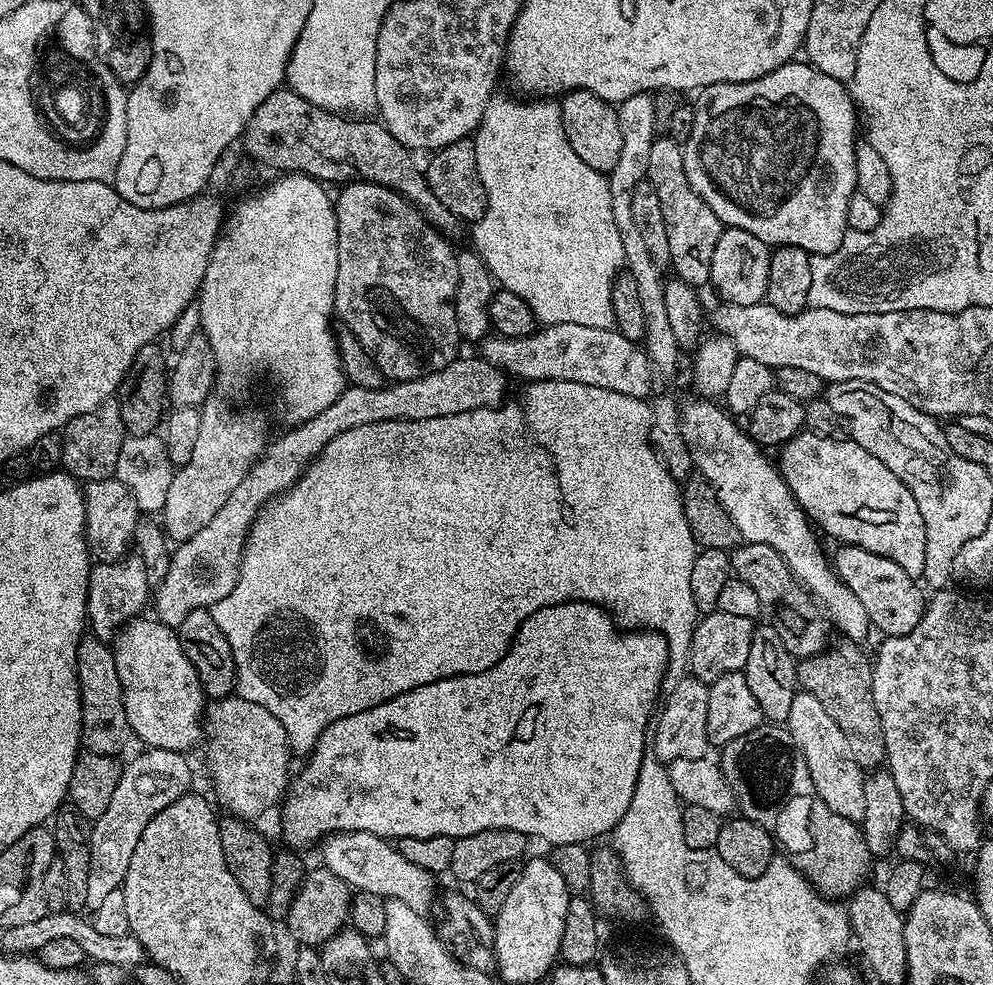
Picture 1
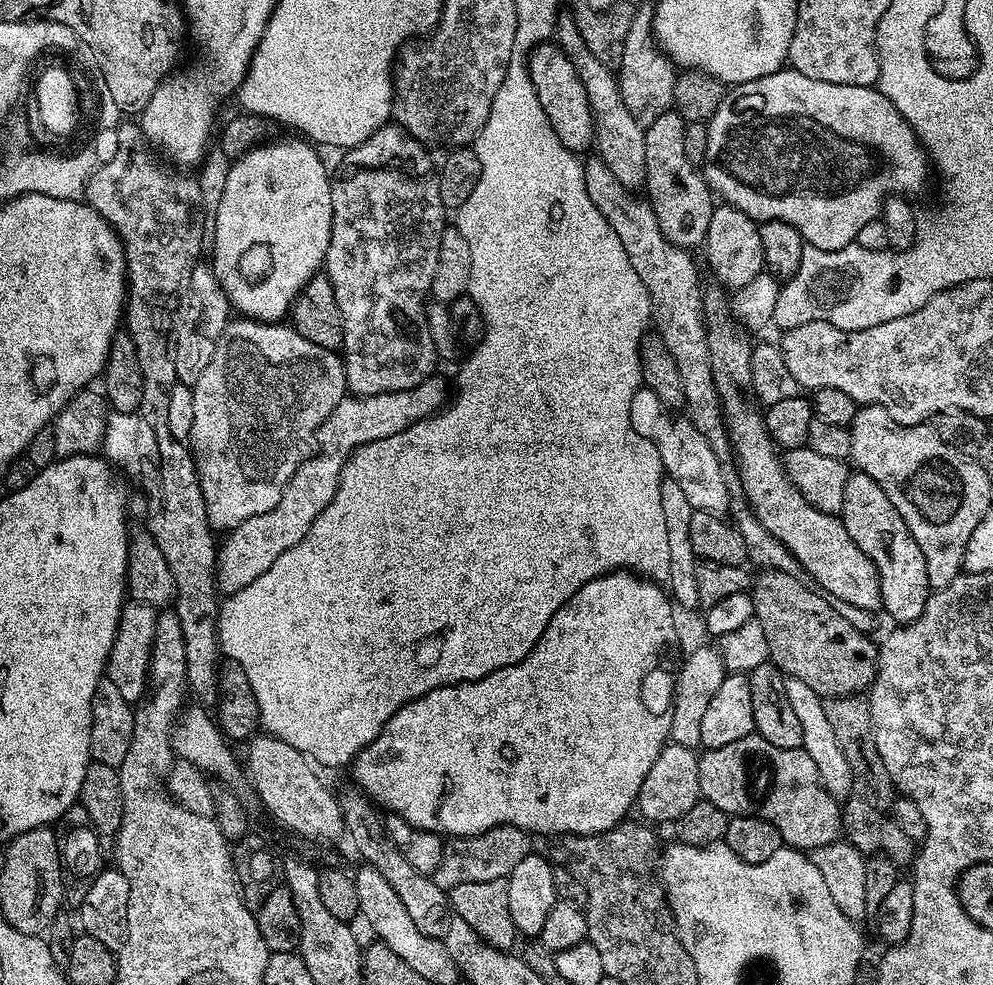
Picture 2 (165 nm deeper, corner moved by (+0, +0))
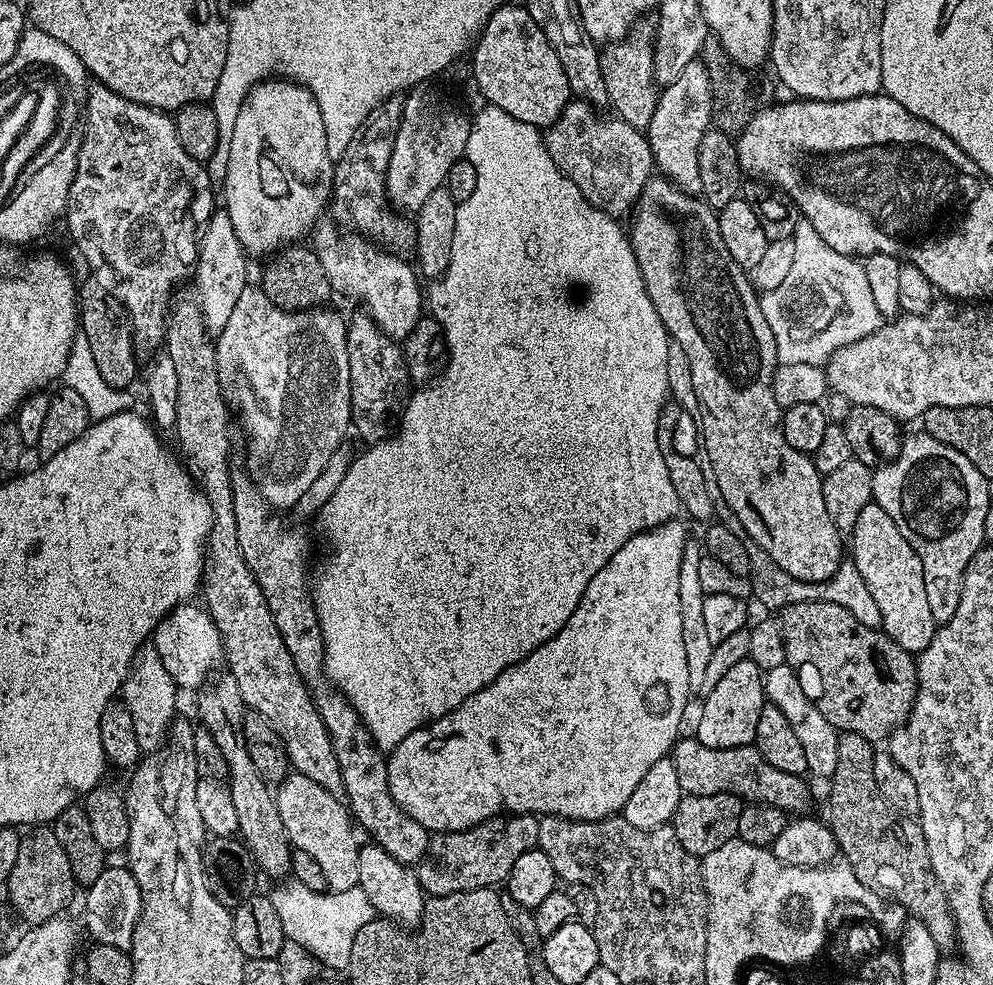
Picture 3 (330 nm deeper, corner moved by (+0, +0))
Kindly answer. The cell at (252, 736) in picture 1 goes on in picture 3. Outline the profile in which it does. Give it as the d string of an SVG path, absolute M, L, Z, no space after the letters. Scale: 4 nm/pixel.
M289 771L288 775L275 785L274 795L278 818L282 818L289 845L295 851L310 854L310 858L318 862L331 891L340 892L357 887L360 848L358 843L356 844L355 834L352 833L354 821L347 807L322 786L318 786L318 782L293 771Z

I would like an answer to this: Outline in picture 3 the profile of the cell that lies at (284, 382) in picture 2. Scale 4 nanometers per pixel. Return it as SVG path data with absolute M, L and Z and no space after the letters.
M249 286L244 289L243 294L238 298L237 304L234 305L234 310L230 314L230 322L226 322L226 330L222 330L220 336L215 337L214 343L216 345L216 366L218 368L218 386L220 387L220 393L224 399L224 403L228 405L229 409L240 419L240 424L244 427L244 432L248 435L248 465L246 465L246 471L248 477L256 483L256 488L262 494L262 498L266 498L266 502L272 505L273 509L284 510L280 508L292 508L295 509L299 505L302 494L306 494L306 490L310 490L310 485L314 483L314 478L318 478L318 474L322 474L322 470L326 466L326 462L330 462L330 458L342 445L345 443L344 435L350 432L350 425L352 422L352 383L350 382L350 358L348 357L348 351L346 350L346 338L348 333L346 331L345 317L340 317L338 313L331 312L331 307L321 306L319 308L305 308L302 312L288 312L284 308L274 306L274 302L270 302L270 298L266 298L266 294L260 291L259 287Z

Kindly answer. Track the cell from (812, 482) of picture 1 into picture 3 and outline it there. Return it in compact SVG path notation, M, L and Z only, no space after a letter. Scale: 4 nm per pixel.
M875 502L867 504L862 514L858 514L858 522L854 522L850 536L850 563L858 566L858 574L862 574L862 582L866 582L866 587L870 589L878 614L882 614L879 627L891 640L898 642L902 650L913 654L926 650L938 625L934 614L930 614L926 578L922 578L922 562L914 546L902 538L902 530L898 530L894 518L890 518L890 514L886 514L886 510Z

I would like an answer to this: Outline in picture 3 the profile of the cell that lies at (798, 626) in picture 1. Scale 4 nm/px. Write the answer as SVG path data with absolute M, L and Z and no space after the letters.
M807 600L806 602L794 602L790 606L779 609L778 619L782 626L782 638L786 646L786 654L788 655L787 663L793 666L801 666L800 664L809 664L814 671L820 675L820 696L818 695L818 703L820 712L826 718L826 722L830 722L840 732L849 732L850 734L862 734L862 738L873 742L887 741L895 728L900 727L912 713L912 703L916 700L916 661L913 653L902 650L902 646L898 646L898 642L894 642L879 627L863 624L858 622L858 618L854 618L854 614L850 614L850 610L846 610L842 606L838 606L834 602L822 602L821 600Z

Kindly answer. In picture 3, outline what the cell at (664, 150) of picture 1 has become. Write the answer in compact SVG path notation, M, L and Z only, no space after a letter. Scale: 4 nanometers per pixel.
M699 59L690 62L674 82L659 89L654 118L650 118L646 135L659 175L672 181L684 192L699 194L702 178L698 174L698 142L712 125L712 96L708 68Z

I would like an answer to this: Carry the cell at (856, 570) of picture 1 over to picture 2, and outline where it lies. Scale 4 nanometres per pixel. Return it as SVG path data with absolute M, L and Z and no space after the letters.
M715 287L704 292L710 366L720 395L720 407L724 410L730 448L736 451L736 468L740 471L740 488L748 499L747 507L833 601L861 608L864 612L879 613L882 608L880 575L874 562L858 550L839 515L831 516L818 510L800 493L800 487L789 478L784 468L777 445L772 443L768 427L764 424L764 412L749 399L752 387L750 358L754 344L747 340L749 337L741 331L732 315L729 293L723 287Z

